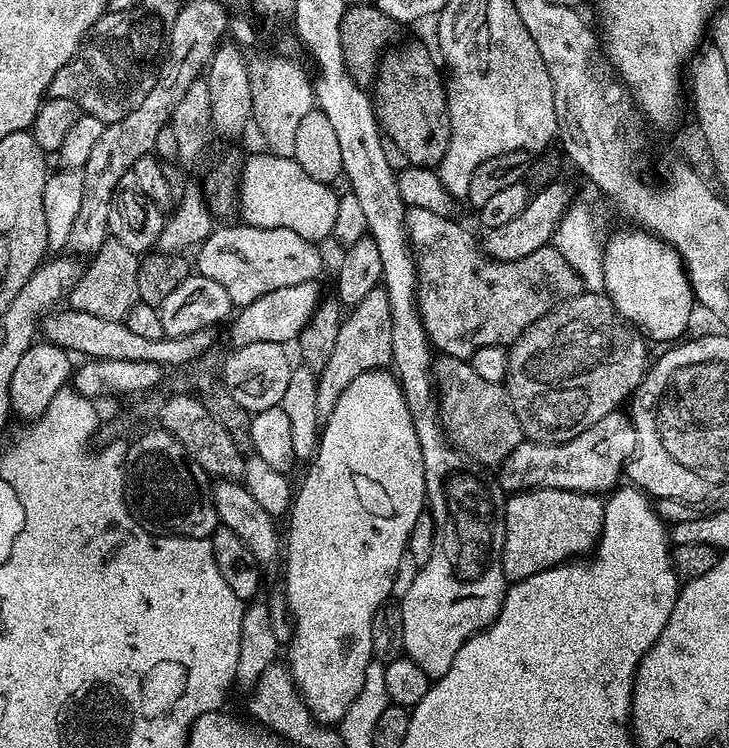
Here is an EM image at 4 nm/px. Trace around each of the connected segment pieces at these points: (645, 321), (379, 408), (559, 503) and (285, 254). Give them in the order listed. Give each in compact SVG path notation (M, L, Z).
M631 230L632 232L616 232L607 237L604 242L604 272L605 272L605 286L604 292L612 300L612 305L618 309L620 315L628 321L629 324L635 324L649 341L655 340L672 340L668 342L676 342L685 335L684 331L688 328L688 323L692 320L692 308L694 309L694 297L692 295L692 285L688 282L688 273L684 270L684 263L680 261L680 255L671 248L670 245L665 244L664 241L659 240L658 237L652 235L650 232L643 230Z
M377 370L358 374L346 390L342 390L342 398L338 398L338 406L326 417L320 434L320 445L316 447L316 455L307 465L308 473L304 481L298 484L294 492L294 499L290 511L286 516L288 522L288 536L286 532L286 556L288 552L288 566L286 568L286 584L283 595L288 602L288 611L294 625L292 639L287 645L288 660L286 667L291 672L300 695L304 697L306 706L312 711L317 721L324 726L336 726L343 720L346 710L350 710L350 702L358 698L362 690L362 682L366 682L366 666L374 663L372 655L372 639L370 630L374 622L374 614L389 599L392 583L396 580L396 571L404 560L404 551L408 548L408 535L416 528L420 520L420 511L426 508L426 493L424 490L424 455L418 442L418 434L414 430L414 422L410 410L406 406L404 391L400 388L400 381L391 371Z
M532 488L509 495L504 502L504 575L509 581L525 580L547 568L583 557L595 549L604 521L604 500L599 495L564 489Z
M243 222L237 225L237 228L217 227L194 252L195 271L218 282L218 286L226 286L226 294L230 294L233 305L243 306L262 298L262 294L282 290L282 286L298 286L319 277L320 252L316 249L319 247L313 241L302 238L302 234L294 234L294 230L289 228L251 228Z

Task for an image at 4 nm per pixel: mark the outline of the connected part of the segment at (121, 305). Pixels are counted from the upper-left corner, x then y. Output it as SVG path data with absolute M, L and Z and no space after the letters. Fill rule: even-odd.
M108 238L95 255L91 257L92 265L81 273L80 280L71 290L71 307L78 312L94 314L98 318L127 321L128 311L138 303L138 270L141 257L122 246L122 242Z

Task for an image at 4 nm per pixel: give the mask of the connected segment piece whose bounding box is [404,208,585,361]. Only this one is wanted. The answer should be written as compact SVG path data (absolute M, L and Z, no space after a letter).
M408 208L404 213L408 243L412 246L412 255L416 257L420 320L424 323L429 342L440 356L471 361L473 354L482 350L482 346L511 346L528 327L538 322L538 318L557 308L563 300L585 291L584 283L574 268L553 246L534 250L534 254L526 254L526 258L518 258L514 262L494 260L485 256L477 237L475 240L462 225L454 221L431 210Z

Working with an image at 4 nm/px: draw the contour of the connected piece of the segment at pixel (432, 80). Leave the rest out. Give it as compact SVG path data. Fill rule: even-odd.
M404 44L397 52L389 51L376 71L371 97L381 133L406 154L409 165L431 169L439 166L450 142L450 114L446 86L436 77L431 54L420 44Z

